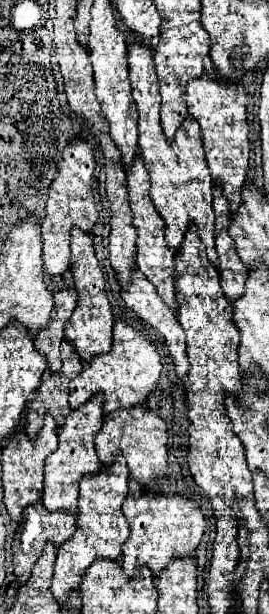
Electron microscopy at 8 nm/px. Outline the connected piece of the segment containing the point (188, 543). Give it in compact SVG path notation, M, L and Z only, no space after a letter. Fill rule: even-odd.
M143 493L139 499L127 497L123 503L123 515L129 521L131 535L123 545L121 567L129 577L139 575L141 567L149 567L151 575L157 577L173 557L193 557L205 533L205 521L199 505L181 495L165 497Z

